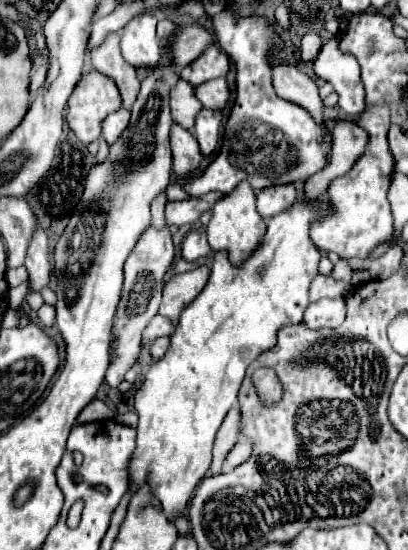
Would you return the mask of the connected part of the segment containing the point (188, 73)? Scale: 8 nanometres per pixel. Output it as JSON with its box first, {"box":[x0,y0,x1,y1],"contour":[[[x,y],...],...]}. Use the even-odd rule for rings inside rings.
{"box":[180,45,230,87],"contour":[[[216,45],[214,49],[208,49],[202,57],[198,57],[198,61],[192,61],[190,65],[182,67],[180,77],[184,81],[188,81],[192,87],[198,87],[210,79],[216,77],[226,77],[226,73],[230,71],[230,59],[226,53],[222,53]]]}

